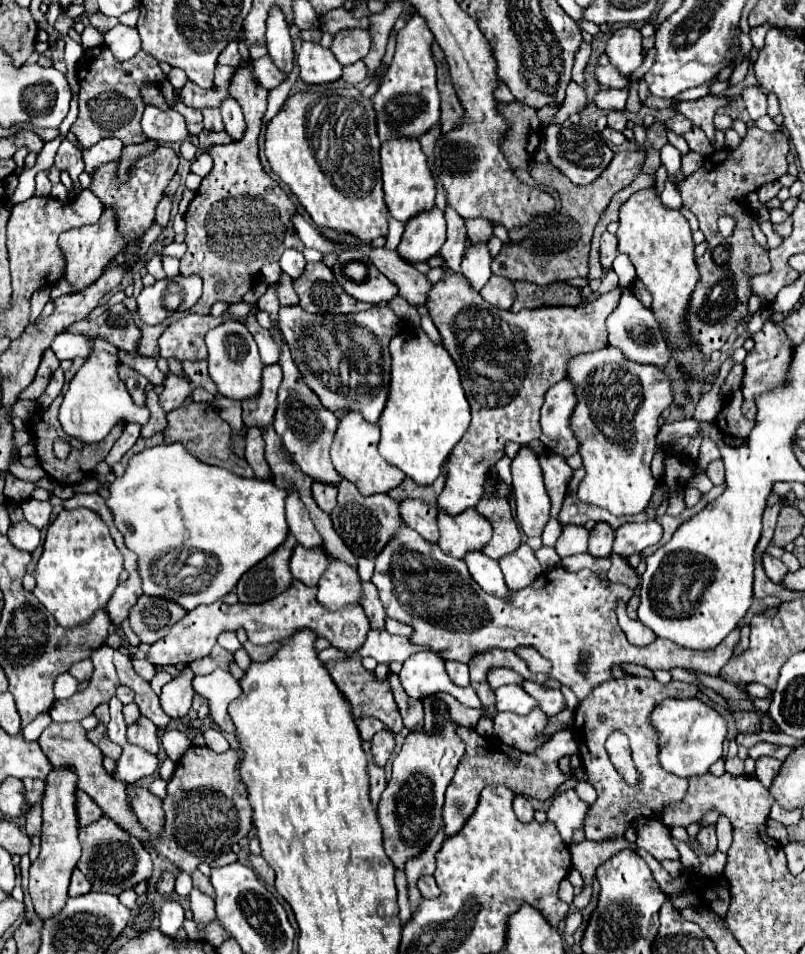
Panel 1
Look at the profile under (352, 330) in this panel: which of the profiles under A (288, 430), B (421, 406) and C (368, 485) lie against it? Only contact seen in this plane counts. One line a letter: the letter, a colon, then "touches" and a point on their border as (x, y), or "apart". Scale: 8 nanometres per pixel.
A: touches (305, 382)
B: touches (390, 372)
C: touches (363, 417)

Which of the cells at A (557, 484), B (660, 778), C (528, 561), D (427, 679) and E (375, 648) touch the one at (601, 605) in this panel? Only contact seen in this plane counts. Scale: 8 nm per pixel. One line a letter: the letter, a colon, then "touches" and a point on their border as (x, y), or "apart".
A: apart
B: touches (594, 688)
C: touches (531, 583)
D: touches (435, 654)
E: touches (415, 644)

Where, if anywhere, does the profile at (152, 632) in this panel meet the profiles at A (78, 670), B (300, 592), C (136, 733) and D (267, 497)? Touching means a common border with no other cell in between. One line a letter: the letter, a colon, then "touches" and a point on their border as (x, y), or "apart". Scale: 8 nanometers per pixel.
A: apart
B: touches (169, 629)
C: apart
D: touches (167, 599)

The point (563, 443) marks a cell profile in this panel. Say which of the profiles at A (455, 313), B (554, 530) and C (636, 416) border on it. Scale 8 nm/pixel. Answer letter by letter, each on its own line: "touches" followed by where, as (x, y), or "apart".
A: touches (542, 404)
B: apart
C: touches (573, 411)

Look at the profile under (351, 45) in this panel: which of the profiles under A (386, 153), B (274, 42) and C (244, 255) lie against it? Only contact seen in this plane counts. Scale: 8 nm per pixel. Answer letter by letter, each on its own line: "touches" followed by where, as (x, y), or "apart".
A: apart
B: apart
C: apart

